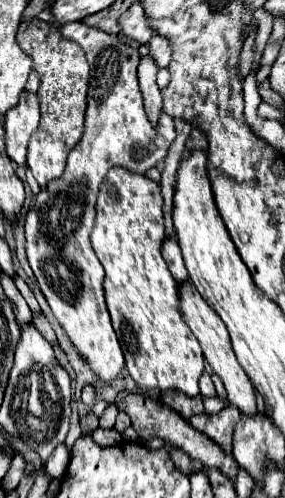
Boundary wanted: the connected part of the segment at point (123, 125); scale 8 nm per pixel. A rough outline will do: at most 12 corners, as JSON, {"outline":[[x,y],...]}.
{"outline":[[85,22],[85,132],[47,214],[25,218],[37,284],[103,382],[125,358],[89,240],[111,166],[167,156],[143,110],[137,48]]}

